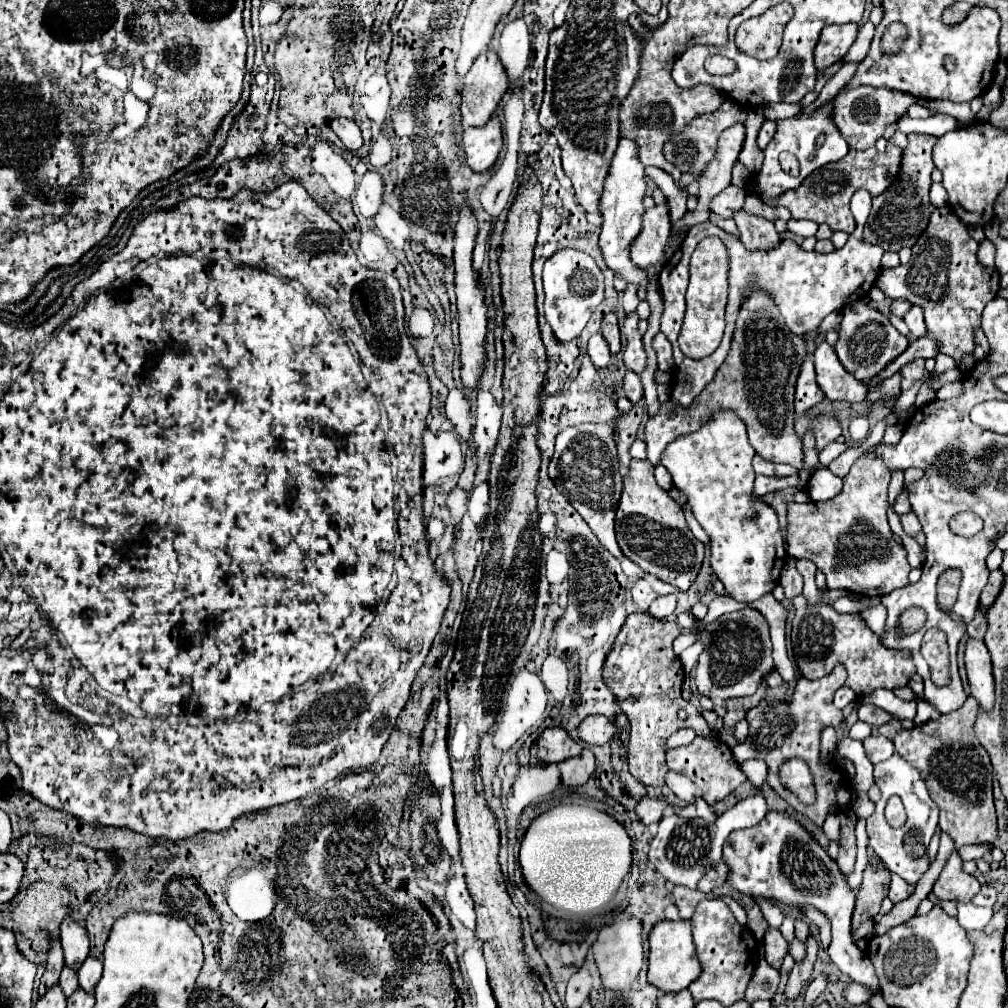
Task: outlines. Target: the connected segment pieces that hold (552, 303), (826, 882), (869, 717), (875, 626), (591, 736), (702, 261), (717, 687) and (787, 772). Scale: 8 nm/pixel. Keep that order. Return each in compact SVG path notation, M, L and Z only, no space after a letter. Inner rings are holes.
M562 248L544 262L544 312L558 340L566 342L584 330L590 314L604 298L604 274L594 258L582 250Z
M768 812L756 826L734 830L724 842L724 864L728 866L726 882L740 894L764 898L786 908L814 906L820 910L832 926L832 942L828 946L830 960L840 972L850 976L850 980L868 986L872 992L878 990L874 966L864 962L866 954L852 942L850 918L856 894L850 890L836 860L828 856L820 842L794 818L792 812Z
M860 704L858 718L870 726L880 726L890 722L890 716L886 716L886 712L882 712L880 708L874 708L872 704Z
M882 604L880 606L872 606L868 610L862 610L860 614L868 622L868 626L874 630L874 634L878 638L882 638L886 634L886 608Z
M586 716L578 724L578 738L586 744L606 744L614 734L616 728L606 716Z
M704 238L690 260L690 284L686 292L686 316L678 336L680 350L688 358L712 354L724 334L724 308L728 298L728 248L720 238Z
M742 608L732 614L724 614L718 620L706 624L700 630L704 650L696 666L696 686L700 694L714 702L726 702L740 696L752 696L758 684L774 670L770 626L766 618L754 608Z
M788 760L780 766L780 778L786 788L790 788L802 802L814 802L814 782L810 776L808 766L802 760Z

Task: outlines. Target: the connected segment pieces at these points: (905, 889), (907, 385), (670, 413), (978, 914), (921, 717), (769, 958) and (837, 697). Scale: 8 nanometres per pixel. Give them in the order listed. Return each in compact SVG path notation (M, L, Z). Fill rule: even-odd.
M890 872L890 878L892 878L892 880L890 880L890 894L888 894L888 898L890 898L894 904L906 900L906 898L914 892L914 886L906 884L906 880L902 880L898 874Z
M914 360L914 362L910 362L910 364L906 364L906 368L902 368L902 392L906 392L906 390L910 390L918 380L924 380L926 376L928 376L928 370L926 370L926 366L924 366L924 362L926 360Z
M750 292L738 314L728 358L712 384L704 388L702 396L698 396L690 408L678 408L666 402L660 406L658 414L648 420L644 430L648 444L646 458L650 464L656 466L660 462L662 452L674 438L692 434L716 412L730 410L746 424L756 454L768 462L784 462L800 470L802 442L794 432L794 388L806 354L806 340L788 330L770 296L766 296L766 292Z
M960 904L958 906L958 920L966 930L982 930L992 918L990 908L980 908L974 904Z
M924 698L918 702L918 712L916 712L916 718L914 718L914 724L916 726L920 726L920 724L926 724L926 722L934 722L934 720L938 720L942 716L942 712L934 706L934 704L930 704L930 702L926 702Z
M768 928L764 942L766 942L766 956L764 956L766 962L772 968L780 968L784 956L788 954L788 942L784 940L784 936L780 934L778 928Z
M848 686L838 688L836 694L834 694L834 704L836 704L838 708L844 708L844 706L848 706L848 704L854 702L854 700L856 700L856 694L854 694Z

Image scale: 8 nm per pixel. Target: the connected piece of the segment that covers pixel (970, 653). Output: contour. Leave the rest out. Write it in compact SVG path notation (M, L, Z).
M968 640L966 672L970 682L970 694L980 702L982 710L990 712L994 708L994 674L990 664L990 652L982 640Z

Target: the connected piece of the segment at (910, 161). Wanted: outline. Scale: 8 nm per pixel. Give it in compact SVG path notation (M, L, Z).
M910 134L906 156L902 156L902 176L898 176L898 184L892 184L882 196L872 200L872 212L868 216L864 228L864 242L878 244L884 250L898 252L904 246L912 246L918 236L924 232L932 206L928 198L930 190L930 174L932 174L932 148L936 144L936 136L930 134Z

